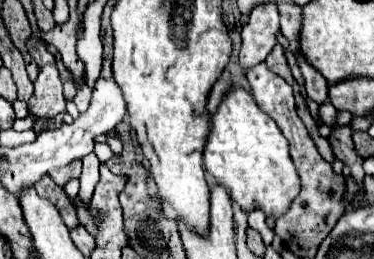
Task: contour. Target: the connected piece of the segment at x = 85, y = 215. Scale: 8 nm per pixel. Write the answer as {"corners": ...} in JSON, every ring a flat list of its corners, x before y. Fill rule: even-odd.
{"corners":[[75,199,73,201,75,205,77,205,77,215,79,215,79,221,81,221,81,225,85,225,87,227,87,231,91,233,91,235,95,235,95,223,93,223,93,217,91,217,91,211,89,209,85,209,85,207,81,207,81,203,79,203,79,199]]}

